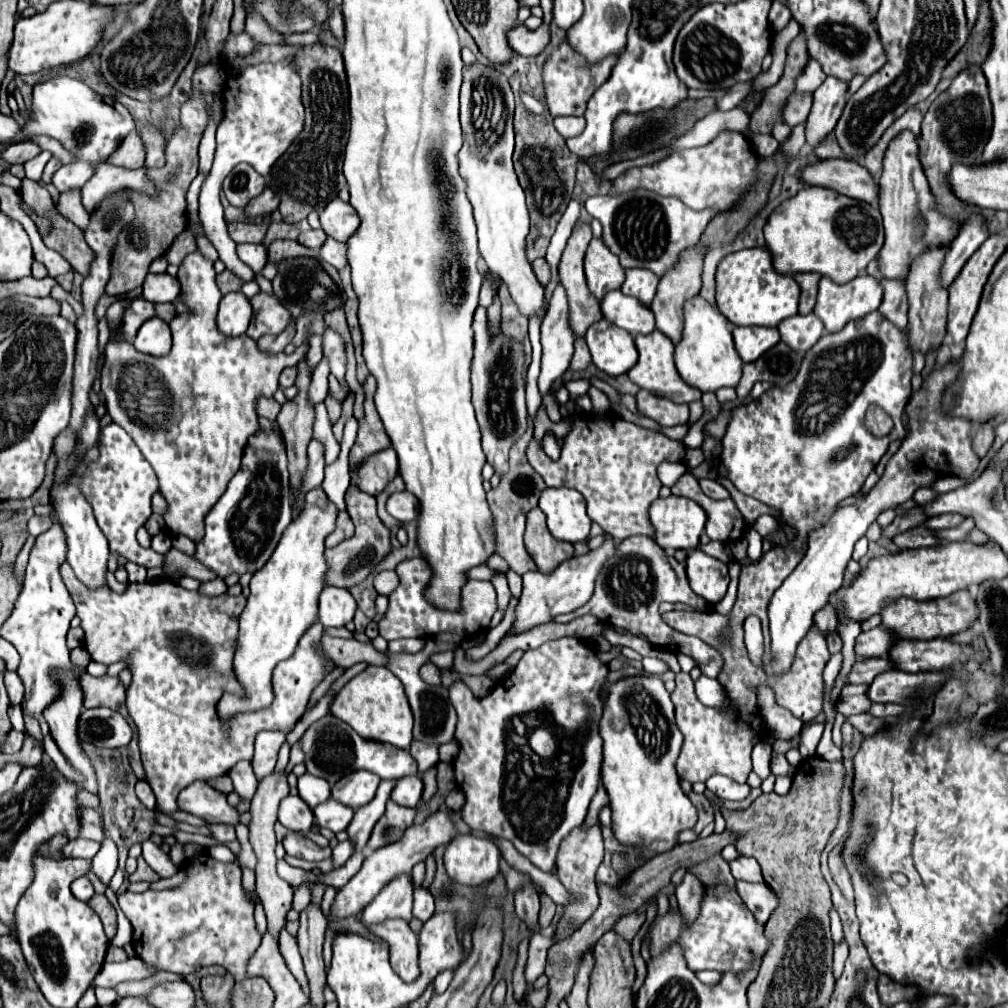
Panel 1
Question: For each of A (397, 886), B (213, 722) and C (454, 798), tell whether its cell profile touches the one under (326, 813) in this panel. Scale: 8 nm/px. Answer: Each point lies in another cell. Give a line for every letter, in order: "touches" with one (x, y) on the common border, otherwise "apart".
A: apart
B: apart
C: apart

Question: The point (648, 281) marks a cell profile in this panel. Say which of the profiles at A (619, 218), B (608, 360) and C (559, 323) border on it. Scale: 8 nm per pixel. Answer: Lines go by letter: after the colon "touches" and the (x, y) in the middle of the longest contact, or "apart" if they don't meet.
A: touches (644, 268)
B: apart
C: apart

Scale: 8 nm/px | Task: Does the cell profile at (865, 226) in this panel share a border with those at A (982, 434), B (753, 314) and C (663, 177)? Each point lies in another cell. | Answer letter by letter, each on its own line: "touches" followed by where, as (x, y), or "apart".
A: apart
B: touches (773, 265)
C: apart

